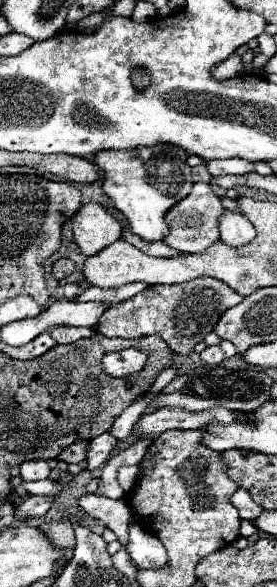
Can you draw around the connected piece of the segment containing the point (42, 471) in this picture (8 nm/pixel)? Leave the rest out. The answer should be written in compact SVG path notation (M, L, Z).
M31 460L31 462L23 462L21 464L21 476L31 482L31 480L43 480L47 478L51 472L51 468L47 466L45 460Z

